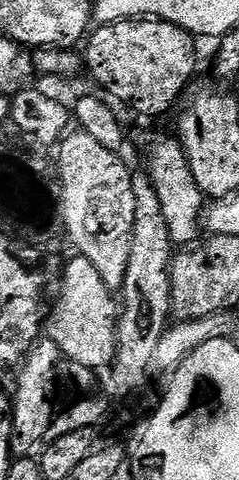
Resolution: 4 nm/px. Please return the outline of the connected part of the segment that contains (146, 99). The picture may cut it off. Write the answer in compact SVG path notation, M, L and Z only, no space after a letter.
M113 21L111 25L98 25L89 34L84 65L90 68L89 76L104 91L122 99L143 118L158 117L169 111L170 104L182 92L187 92L186 84L193 79L198 65L198 49L194 44L195 38L187 29L167 21Z

